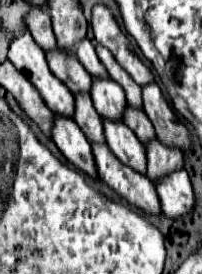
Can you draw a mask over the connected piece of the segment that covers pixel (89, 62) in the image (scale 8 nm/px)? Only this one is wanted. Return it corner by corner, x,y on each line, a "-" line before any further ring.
83,39
75,45
75,55
79,57
79,61
83,63
83,67
91,73
91,75
97,75
97,77
109,77
107,71
103,69
103,63
99,61
97,53
95,53
95,47
89,39

